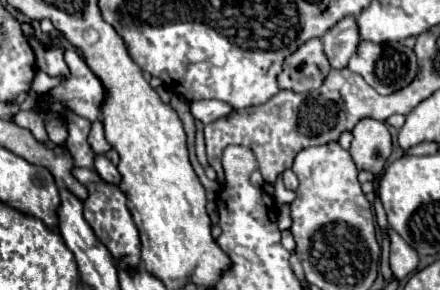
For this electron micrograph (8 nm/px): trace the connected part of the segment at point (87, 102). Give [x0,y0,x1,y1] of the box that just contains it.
[36,46,104,122]

